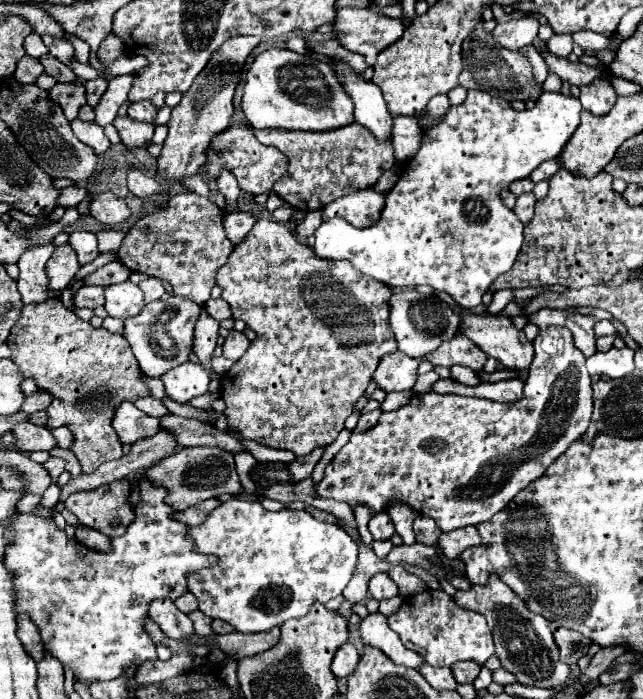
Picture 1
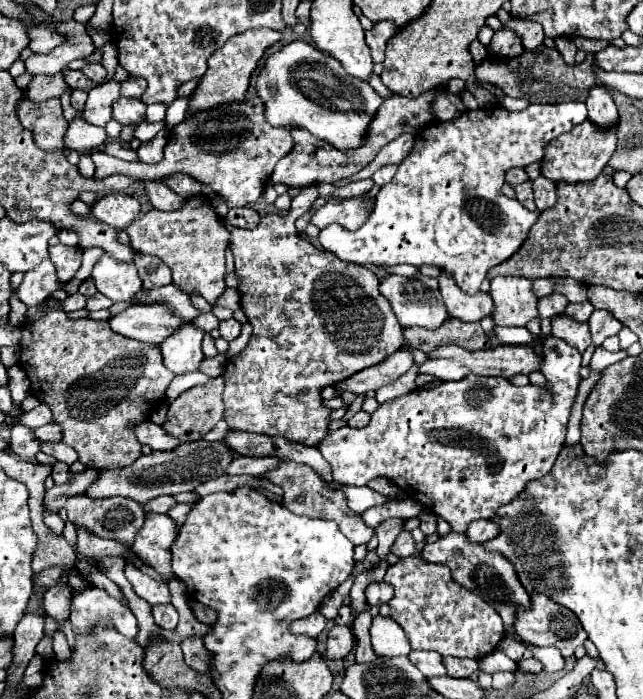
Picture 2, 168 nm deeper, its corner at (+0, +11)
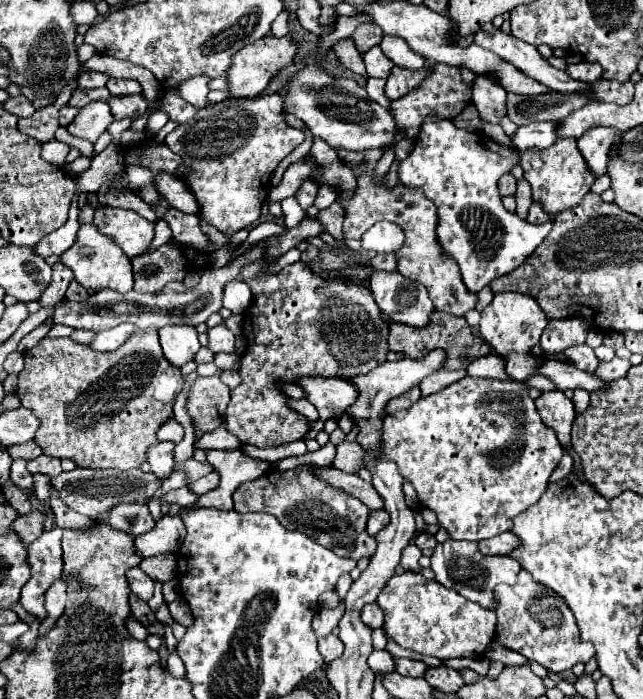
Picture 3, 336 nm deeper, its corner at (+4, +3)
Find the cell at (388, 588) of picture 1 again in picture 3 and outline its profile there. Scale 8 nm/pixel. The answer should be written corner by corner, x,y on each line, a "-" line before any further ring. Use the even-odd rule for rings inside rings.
370,603
370,605
366,605
366,607
362,609
362,621
364,621
366,625
370,625
372,629
382,627
382,621
384,621
384,611
380,609
380,605

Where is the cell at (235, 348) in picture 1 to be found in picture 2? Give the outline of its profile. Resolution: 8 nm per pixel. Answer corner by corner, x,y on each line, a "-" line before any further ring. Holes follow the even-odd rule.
226,319
226,321
220,321
220,325
218,325
220,337
226,341
236,339
240,335
240,329
242,329
242,325
236,319

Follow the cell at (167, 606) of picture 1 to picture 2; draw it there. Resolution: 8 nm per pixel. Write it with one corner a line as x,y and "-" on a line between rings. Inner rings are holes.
126,561
126,579
132,583
138,597
148,601
150,605
156,603
170,603
170,591
166,583
154,581
146,573
142,573
132,561

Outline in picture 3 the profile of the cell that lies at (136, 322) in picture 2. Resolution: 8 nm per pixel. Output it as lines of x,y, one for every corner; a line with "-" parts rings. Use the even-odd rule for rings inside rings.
120,323
112,329
106,329
106,331
100,331
94,339
92,339
92,347
96,351
114,351
118,349
122,343
126,343
130,339
130,335
136,333
136,325
132,323

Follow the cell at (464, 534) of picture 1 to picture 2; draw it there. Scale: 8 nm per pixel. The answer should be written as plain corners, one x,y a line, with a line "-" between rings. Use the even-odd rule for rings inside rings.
474,521
466,531
466,535
472,543
486,543
492,537
496,537
498,533
500,533
500,527
494,525
494,521

